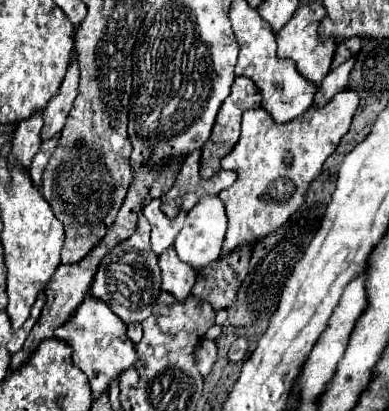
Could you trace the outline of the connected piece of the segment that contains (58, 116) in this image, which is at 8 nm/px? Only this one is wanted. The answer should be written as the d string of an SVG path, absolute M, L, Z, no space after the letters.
M72 53L72 65L66 71L66 79L60 85L60 91L50 99L50 103L44 109L44 129L42 129L42 141L52 139L56 133L62 131L68 113L72 109L72 103L78 95L78 61Z

